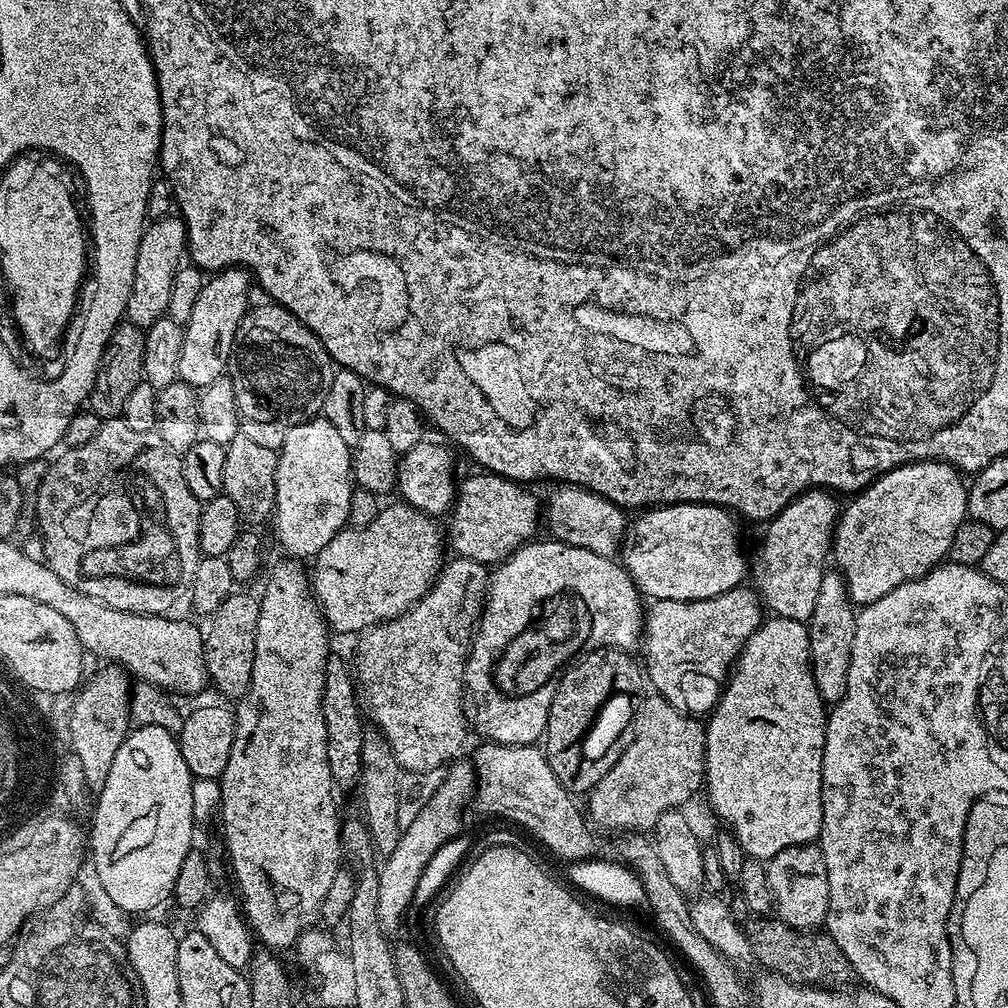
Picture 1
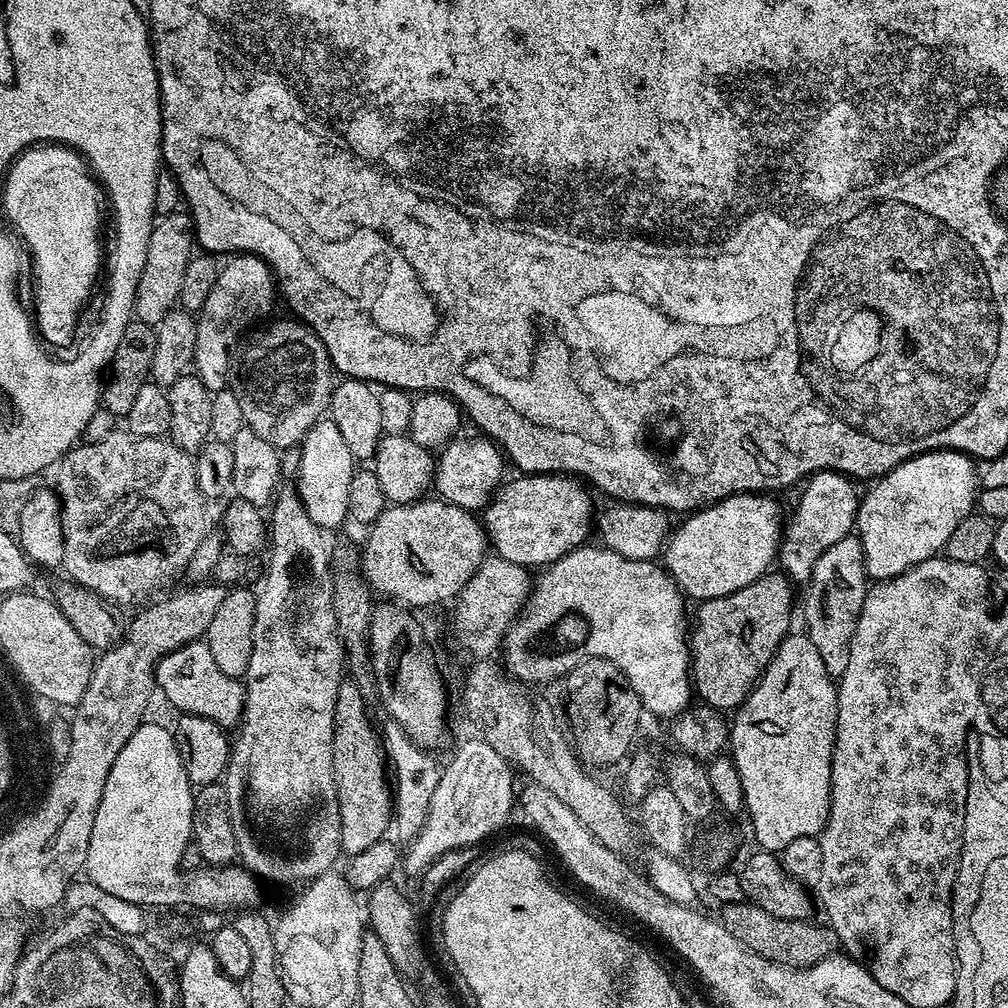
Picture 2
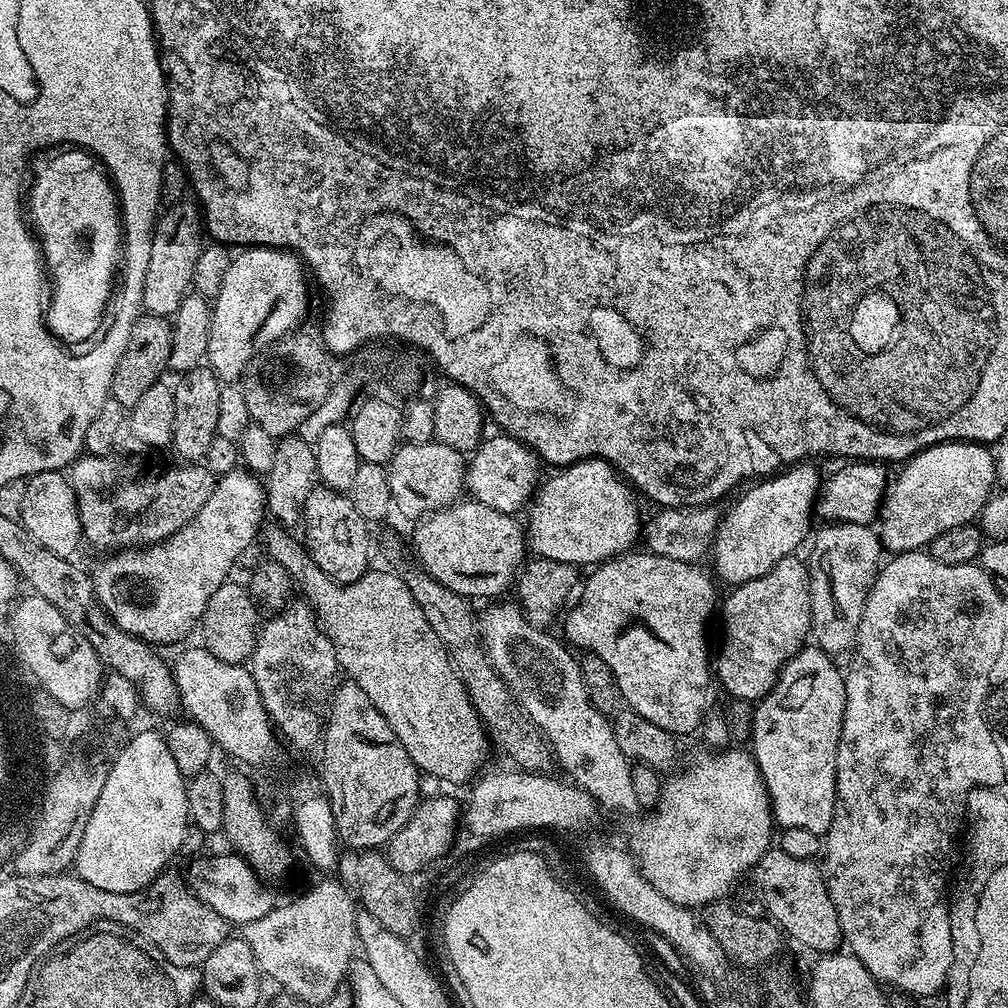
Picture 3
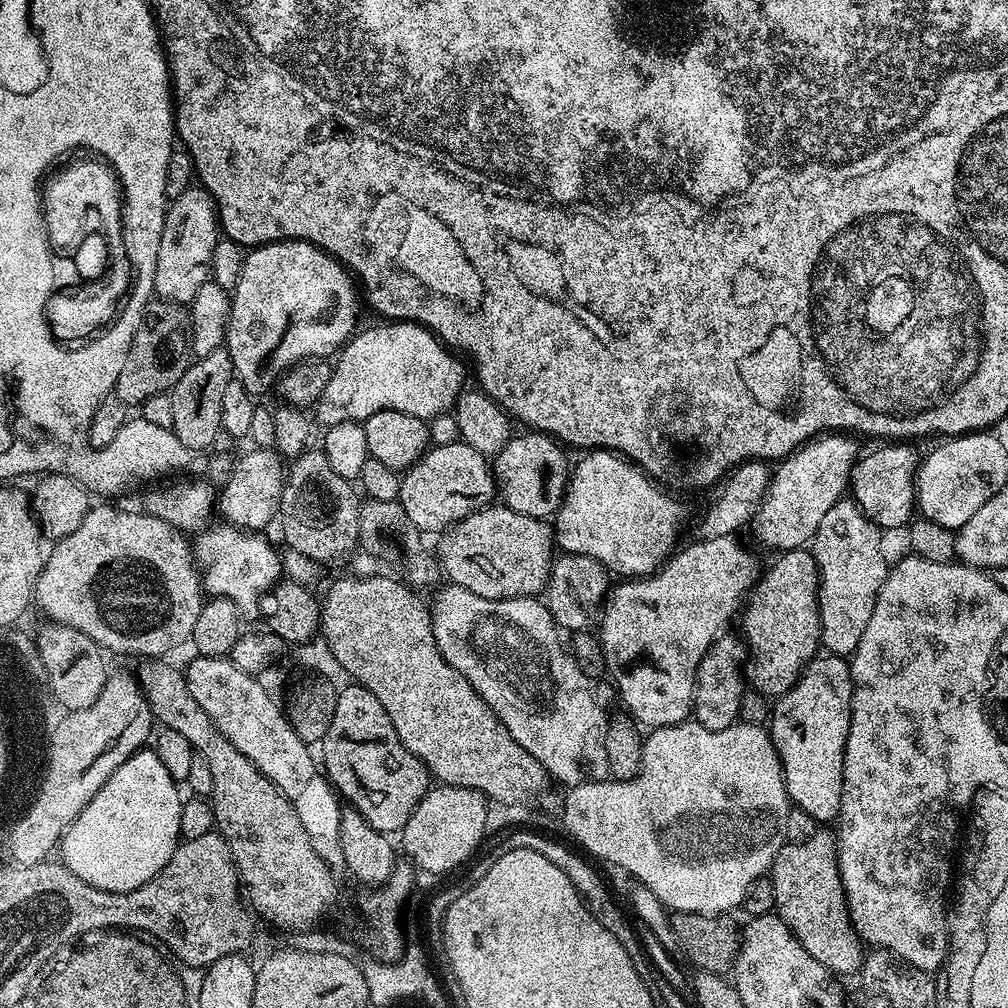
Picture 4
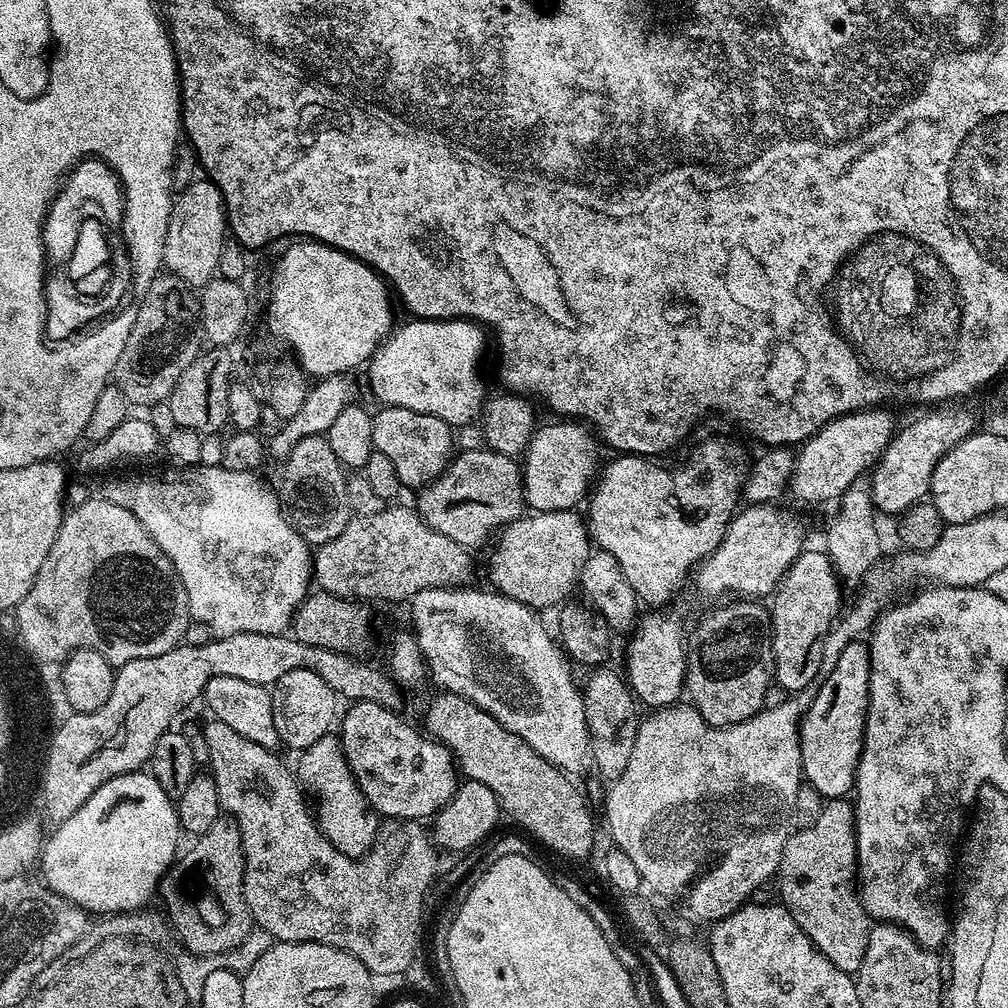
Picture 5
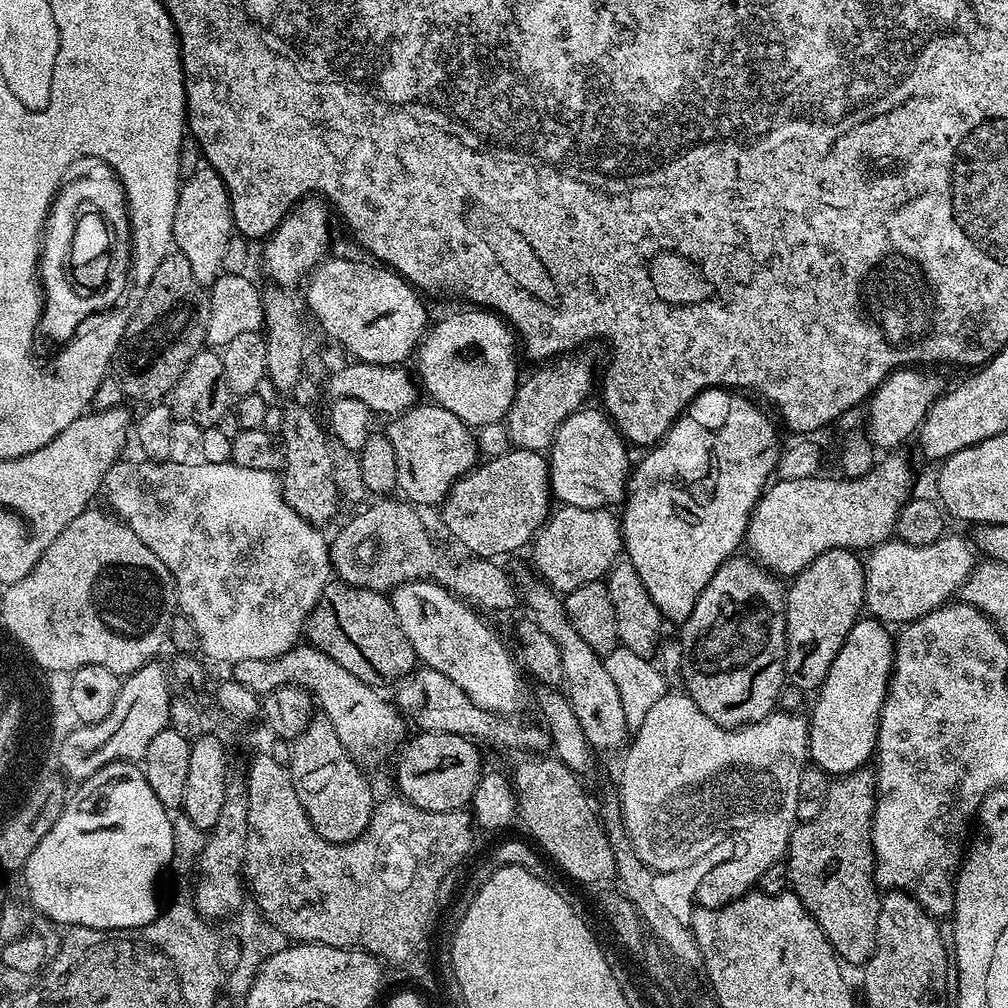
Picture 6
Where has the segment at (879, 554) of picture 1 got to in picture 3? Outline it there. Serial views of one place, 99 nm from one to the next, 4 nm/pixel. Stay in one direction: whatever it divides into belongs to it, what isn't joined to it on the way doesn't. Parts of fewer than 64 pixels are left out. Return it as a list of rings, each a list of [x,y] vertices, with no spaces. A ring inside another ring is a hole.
[[[945,442],[917,452],[903,465],[900,477],[893,479],[878,517],[880,543],[889,553],[914,552],[927,549],[928,544],[942,530],[973,523],[980,516],[990,496],[992,483],[996,480],[996,464],[987,447],[971,442]]]

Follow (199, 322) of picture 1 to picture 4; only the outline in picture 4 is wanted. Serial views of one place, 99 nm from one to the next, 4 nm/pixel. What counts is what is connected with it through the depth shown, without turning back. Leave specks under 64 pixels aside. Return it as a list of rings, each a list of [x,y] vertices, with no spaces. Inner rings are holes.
[[[277,240],[275,244],[253,247],[245,255],[241,276],[230,295],[226,351],[235,379],[240,380],[254,398],[260,398],[294,365],[309,358],[328,358],[339,353],[357,331],[360,304],[362,308],[362,296],[352,273],[328,252],[306,240]]]

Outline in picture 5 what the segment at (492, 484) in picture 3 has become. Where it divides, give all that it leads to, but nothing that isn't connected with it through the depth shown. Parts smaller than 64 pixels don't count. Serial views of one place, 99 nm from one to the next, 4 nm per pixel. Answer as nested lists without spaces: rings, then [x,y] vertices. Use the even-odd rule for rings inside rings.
[[[560,418],[555,422],[557,424],[541,423],[532,433],[532,441],[522,454],[524,502],[533,513],[575,509],[576,503],[580,499],[581,503],[589,495],[598,472],[597,441],[593,433],[583,423],[568,418]]]

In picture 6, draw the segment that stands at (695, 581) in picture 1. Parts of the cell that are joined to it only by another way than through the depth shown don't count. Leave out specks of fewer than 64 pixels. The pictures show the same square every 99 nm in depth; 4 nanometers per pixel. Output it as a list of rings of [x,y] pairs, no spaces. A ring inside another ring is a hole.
[[[920,366],[910,368],[897,368],[895,372],[888,375],[880,385],[872,393],[867,401],[866,409],[868,408],[868,428],[866,427],[866,435],[873,445],[880,450],[896,450],[903,440],[908,440],[917,435],[920,430],[920,423],[926,418],[926,414],[930,410],[930,406],[936,399],[945,391],[946,384],[943,384],[938,377],[935,376],[935,371],[925,370]]]

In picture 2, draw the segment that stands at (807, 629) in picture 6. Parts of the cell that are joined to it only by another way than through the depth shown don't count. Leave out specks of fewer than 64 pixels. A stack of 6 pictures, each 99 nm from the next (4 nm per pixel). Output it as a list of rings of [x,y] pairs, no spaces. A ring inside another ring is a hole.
[[[779,570],[769,571],[767,574],[757,578],[754,582],[750,582],[750,586],[742,586],[742,590],[734,590],[734,594],[726,594],[722,598],[714,598],[713,600],[705,600],[699,605],[700,608],[696,612],[696,620],[694,616],[694,623],[690,628],[690,680],[696,688],[700,691],[700,696],[705,705],[709,708],[717,710],[735,710],[744,703],[745,698],[752,693],[756,686],[760,675],[766,670],[766,666],[774,658],[774,654],[778,650],[778,646],[790,635],[792,628],[792,591],[794,585],[783,572]]]

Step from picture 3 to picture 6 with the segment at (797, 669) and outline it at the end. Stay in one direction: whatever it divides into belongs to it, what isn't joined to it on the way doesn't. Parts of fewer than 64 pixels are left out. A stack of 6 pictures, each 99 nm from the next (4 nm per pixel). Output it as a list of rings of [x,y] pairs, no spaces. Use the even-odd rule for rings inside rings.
[[[877,619],[857,620],[818,689],[816,705],[810,711],[808,755],[811,763],[829,777],[849,776],[873,759],[882,706],[892,677],[894,640],[888,637],[887,630]]]

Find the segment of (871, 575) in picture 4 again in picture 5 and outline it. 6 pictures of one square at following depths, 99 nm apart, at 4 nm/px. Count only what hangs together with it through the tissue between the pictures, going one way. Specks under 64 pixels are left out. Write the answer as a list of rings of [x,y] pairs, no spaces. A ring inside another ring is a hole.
[[[867,475],[854,478],[840,496],[836,513],[824,532],[823,551],[827,552],[836,574],[845,585],[859,585],[868,571],[881,559],[880,532],[876,529],[878,513],[872,504],[872,481]]]

